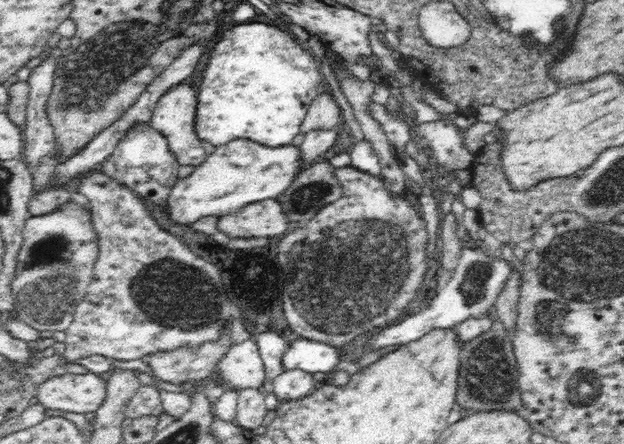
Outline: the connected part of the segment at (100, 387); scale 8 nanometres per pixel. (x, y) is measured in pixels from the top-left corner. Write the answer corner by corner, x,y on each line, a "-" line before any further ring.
91,371
82,375
53,376
37,386
35,402
41,403
45,409
92,413
104,401
106,384
106,374

